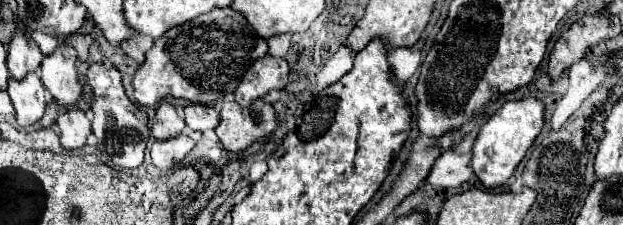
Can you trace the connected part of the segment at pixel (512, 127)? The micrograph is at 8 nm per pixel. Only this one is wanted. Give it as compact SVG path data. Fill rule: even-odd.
M526 97L520 101L506 101L480 129L474 143L472 169L486 189L496 189L508 181L516 165L522 161L526 151L532 147L534 139L544 127L544 101L536 97Z

